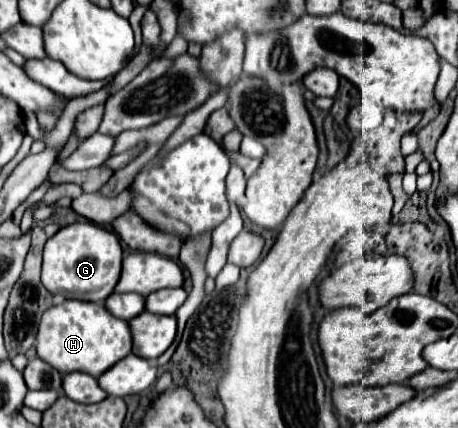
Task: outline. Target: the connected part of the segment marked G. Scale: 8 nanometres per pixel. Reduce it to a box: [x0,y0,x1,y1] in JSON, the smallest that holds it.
[42,223,122,301]

